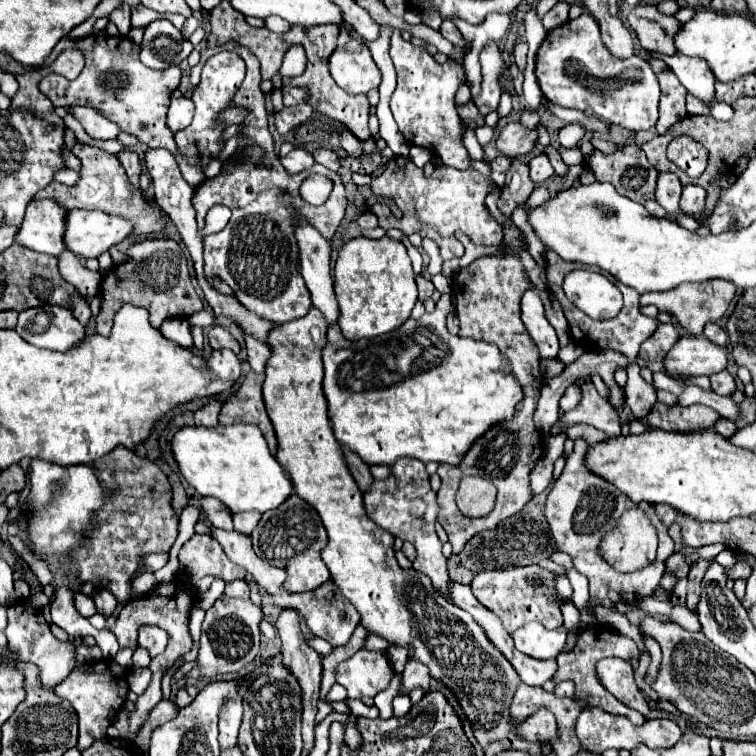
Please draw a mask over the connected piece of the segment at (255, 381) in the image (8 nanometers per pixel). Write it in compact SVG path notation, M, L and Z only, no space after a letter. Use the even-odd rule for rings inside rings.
M247 373L239 389L225 401L221 415L219 415L219 425L235 425L235 423L253 423L257 425L267 443L269 451L275 457L277 455L277 437L271 425L271 419L267 417L263 397L261 397L261 385L263 385L265 375L259 373Z

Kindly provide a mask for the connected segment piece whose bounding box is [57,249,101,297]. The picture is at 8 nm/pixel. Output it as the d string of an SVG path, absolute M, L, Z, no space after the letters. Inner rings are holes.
M63 251L59 257L59 273L77 287L79 293L93 297L99 293L99 283L101 283L101 275L97 271L89 271L71 251Z

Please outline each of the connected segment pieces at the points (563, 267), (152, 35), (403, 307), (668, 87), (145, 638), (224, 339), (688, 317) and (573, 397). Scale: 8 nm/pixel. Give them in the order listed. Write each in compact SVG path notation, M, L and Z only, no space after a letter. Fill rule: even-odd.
M553 251L545 253L547 255L547 285L549 285L549 291L553 293L553 297L557 297L561 303L565 303L565 295L563 295L563 289L561 289L561 283L563 283L563 277L575 269L579 269L581 265L575 265L575 263L567 263L563 259L559 259Z
M157 19L149 23L143 31L139 47L141 63L151 69L167 69L171 65L181 65L181 61L185 61L193 51L191 41L185 39L181 31L167 19Z
M387 235L381 239L355 237L345 243L339 251L333 279L341 311L337 323L341 333L351 341L377 337L401 327L417 303L417 285L407 249L401 241Z
M661 73L659 75L661 85L661 103L659 103L659 121L657 121L657 133L663 135L673 123L681 121L685 111L685 97L687 89L679 83L679 79L673 73Z
M141 627L139 629L139 647L145 647L151 657L159 655L167 647L167 633L157 627Z
M217 325L209 331L209 343L213 349L229 349L233 353L239 353L239 349L241 349L237 339L227 329L217 327Z
M711 279L711 281L703 281L703 283L683 283L671 291L659 293L659 295L641 295L639 303L641 305L655 305L659 311L673 315L683 331L687 331L691 335L701 335L707 321L717 321L725 315L733 295L735 295L733 283Z
M569 385L567 393L561 397L561 409L563 411L573 411L579 405L579 399L581 399L579 385Z

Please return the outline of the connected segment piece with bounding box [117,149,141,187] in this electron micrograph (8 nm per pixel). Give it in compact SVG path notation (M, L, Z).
M125 149L125 151L117 153L117 159L123 165L123 169L127 171L131 185L133 187L139 187L139 175L141 175L141 161L139 161L139 157L133 151Z

